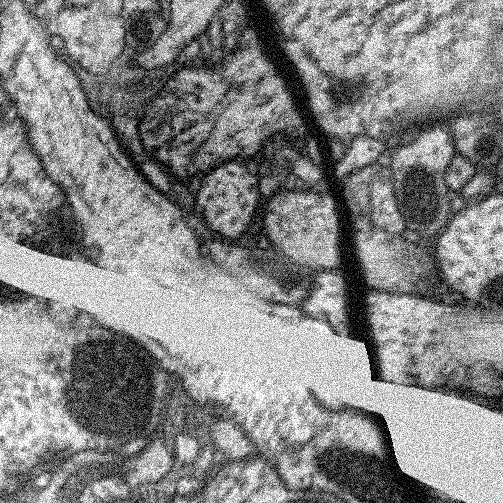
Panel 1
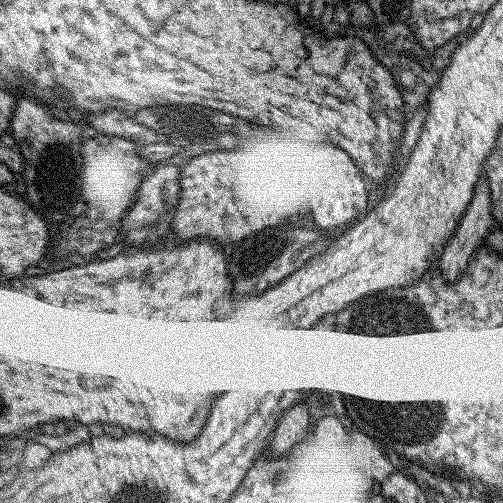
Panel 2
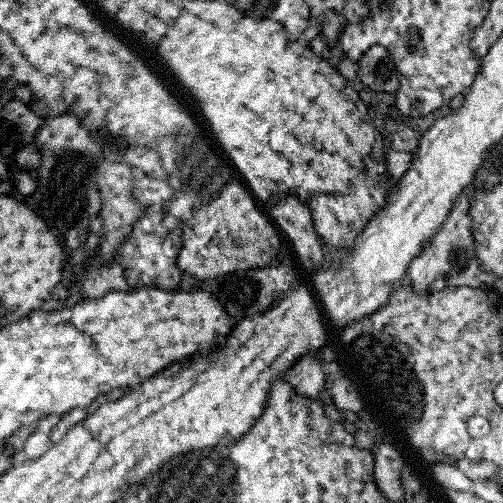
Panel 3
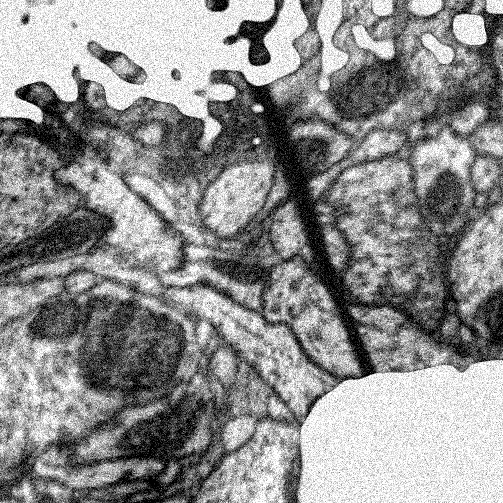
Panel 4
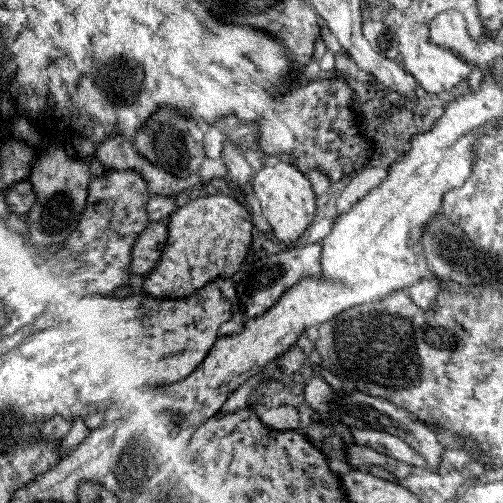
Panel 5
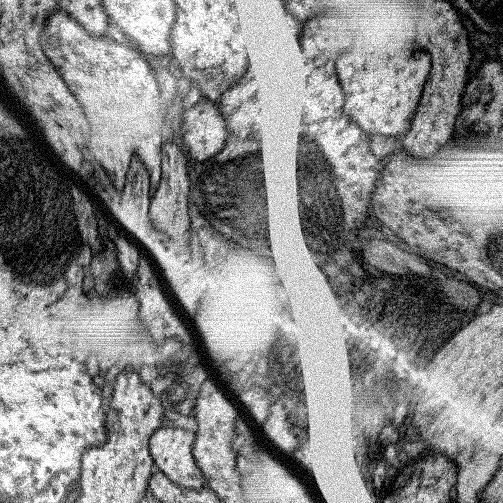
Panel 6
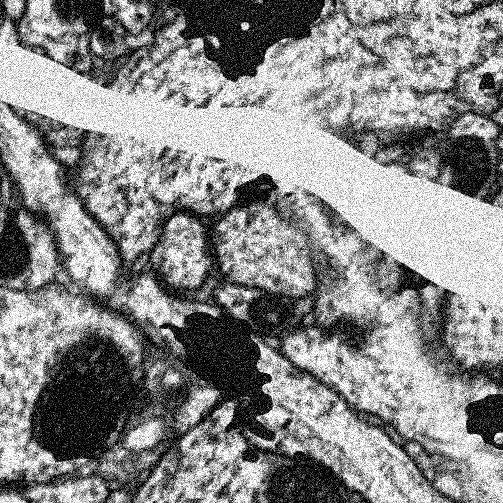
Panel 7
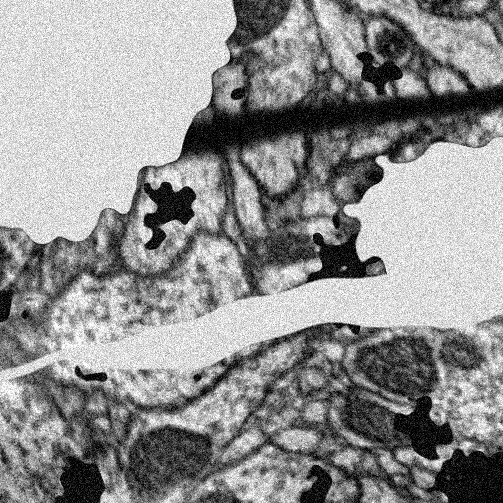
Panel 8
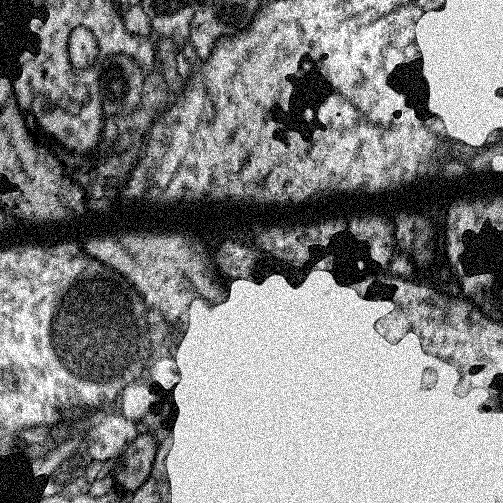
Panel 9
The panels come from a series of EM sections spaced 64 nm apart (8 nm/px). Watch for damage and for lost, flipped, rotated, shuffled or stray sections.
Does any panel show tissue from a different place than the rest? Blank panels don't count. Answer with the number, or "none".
6

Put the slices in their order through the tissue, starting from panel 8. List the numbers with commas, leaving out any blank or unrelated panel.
8, 4, 5, 1, 2, 9, 3, 7

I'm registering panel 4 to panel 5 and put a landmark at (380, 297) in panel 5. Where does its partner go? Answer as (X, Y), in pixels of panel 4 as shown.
(128, 286)

